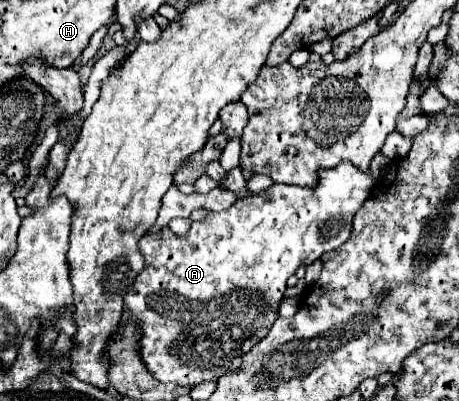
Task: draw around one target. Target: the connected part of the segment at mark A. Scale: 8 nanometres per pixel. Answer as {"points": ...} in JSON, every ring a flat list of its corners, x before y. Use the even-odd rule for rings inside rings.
{"points":[[340,162,340,166,320,174,320,186,316,186,316,190,274,183,258,195,239,199,226,210,209,212,203,220,192,222,186,236,176,236,168,226,158,232,148,232,140,240,140,252,146,264,124,296,126,310,118,324,120,330,126,328,126,322,138,326,138,354,146,370,156,380,172,384,200,384,218,380,228,370,236,370,244,350,250,350,264,338,278,318,286,280,302,264,312,264,322,254,340,248,348,240,354,214,364,206,372,186,372,174,360,174,350,162],[234,290,242,290,242,302,210,302,228,298]]}

